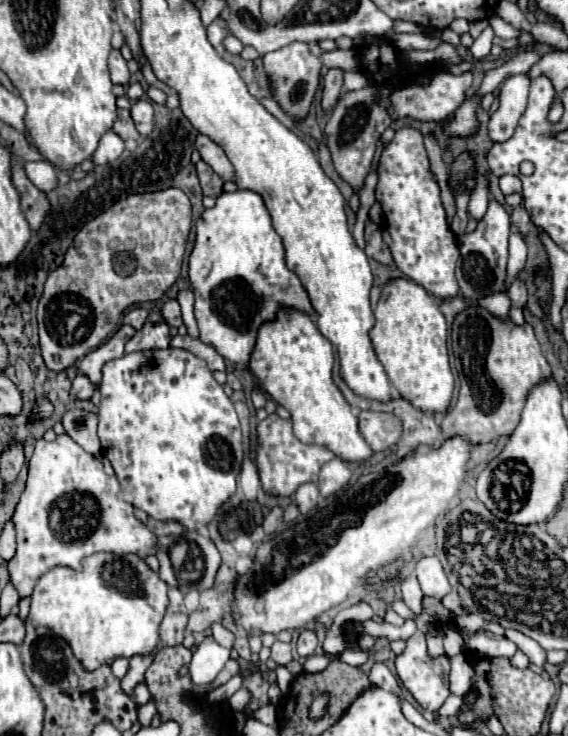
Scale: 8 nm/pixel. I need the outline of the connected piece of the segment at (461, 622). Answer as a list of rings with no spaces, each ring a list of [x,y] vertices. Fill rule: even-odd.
[[[479,612],[464,616],[456,615],[456,626],[465,635],[472,635],[485,628],[484,619]]]

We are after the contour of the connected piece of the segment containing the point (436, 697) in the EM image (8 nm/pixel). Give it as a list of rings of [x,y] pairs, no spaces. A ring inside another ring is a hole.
[[[416,631],[408,641],[406,641],[406,651],[396,657],[396,671],[398,677],[404,685],[404,689],[416,699],[416,703],[424,711],[438,711],[438,707],[444,703],[444,699],[450,695],[448,691],[448,657],[442,655],[438,659],[428,657],[426,653],[426,637],[422,631]]]

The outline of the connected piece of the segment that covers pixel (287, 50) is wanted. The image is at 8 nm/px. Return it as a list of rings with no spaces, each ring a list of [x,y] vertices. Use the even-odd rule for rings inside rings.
[[[290,43],[288,47],[282,47],[274,53],[268,53],[262,57],[264,61],[264,71],[266,77],[270,81],[270,91],[272,91],[272,99],[278,103],[278,107],[292,117],[294,121],[302,121],[306,119],[310,105],[314,101],[318,83],[320,83],[320,67],[322,61],[318,57],[314,57],[308,49],[308,43]]]

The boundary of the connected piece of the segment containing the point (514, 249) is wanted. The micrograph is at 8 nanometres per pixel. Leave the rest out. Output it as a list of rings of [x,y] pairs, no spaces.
[[[518,229],[510,231],[510,259],[508,259],[508,281],[514,281],[526,263],[526,243],[520,237]]]

